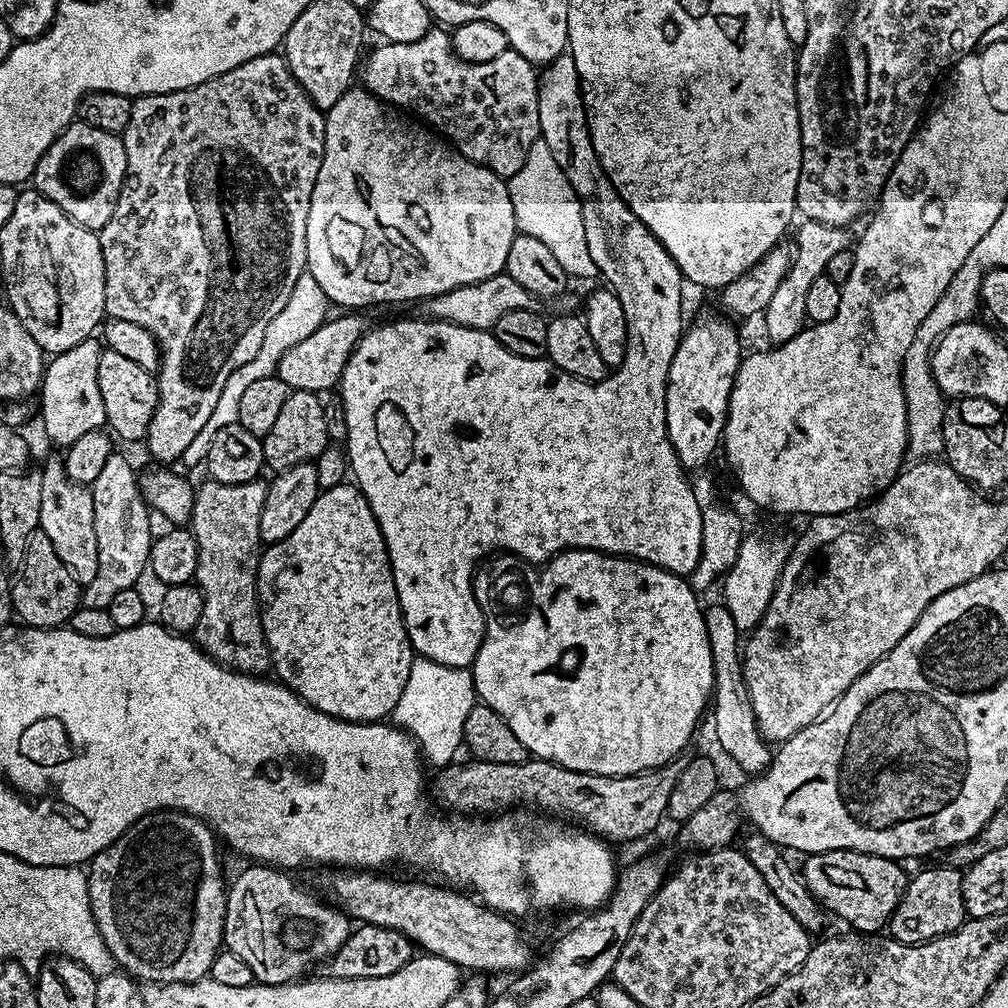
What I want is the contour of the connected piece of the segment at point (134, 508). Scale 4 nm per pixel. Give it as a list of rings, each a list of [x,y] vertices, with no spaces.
[[[109,455],[96,481],[90,485],[94,504],[94,534],[98,538],[98,574],[94,582],[83,585],[82,604],[85,608],[107,608],[121,590],[135,588],[140,575],[148,568],[154,531],[150,509],[141,493],[137,473],[132,473],[124,456]]]

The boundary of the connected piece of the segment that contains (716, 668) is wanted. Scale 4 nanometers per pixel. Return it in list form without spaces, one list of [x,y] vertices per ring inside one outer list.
[[[723,603],[707,605],[704,608],[704,621],[706,622],[706,634],[712,651],[712,699],[710,701],[710,716],[712,712],[712,728],[716,731],[716,740],[720,748],[741,768],[744,774],[759,774],[772,762],[773,753],[770,751],[769,741],[758,730],[754,718],[754,706],[748,697],[748,687],[744,681],[744,666],[742,663],[742,636],[734,626],[734,618],[730,618],[730,610]]]

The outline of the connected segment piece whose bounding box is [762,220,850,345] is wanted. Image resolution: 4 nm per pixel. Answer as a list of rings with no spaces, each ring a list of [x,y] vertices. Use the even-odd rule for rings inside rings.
[[[804,220],[801,225],[796,232],[796,248],[794,247],[792,252],[792,265],[786,270],[786,278],[782,278],[778,290],[774,290],[774,295],[770,297],[770,306],[766,306],[762,314],[764,332],[772,339],[773,345],[785,344],[806,326],[808,320],[806,294],[814,283],[814,278],[825,275],[827,263],[834,254],[850,248],[847,227],[835,228],[813,220]]]

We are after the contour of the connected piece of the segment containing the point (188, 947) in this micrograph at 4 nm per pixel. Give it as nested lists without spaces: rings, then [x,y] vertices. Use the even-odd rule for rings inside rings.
[[[165,810],[151,812],[138,818],[138,822],[131,824],[113,844],[106,846],[106,850],[102,850],[91,860],[90,867],[87,869],[88,893],[90,894],[88,904],[92,907],[94,922],[110,950],[113,961],[127,975],[137,981],[150,984],[193,984],[196,980],[205,979],[211,973],[214,958],[222,951],[224,943],[224,919],[226,918],[226,902],[228,901],[226,880],[224,884],[223,878],[220,877],[220,860],[216,857],[216,844],[218,845],[217,837],[203,820],[191,816],[188,812]]]

